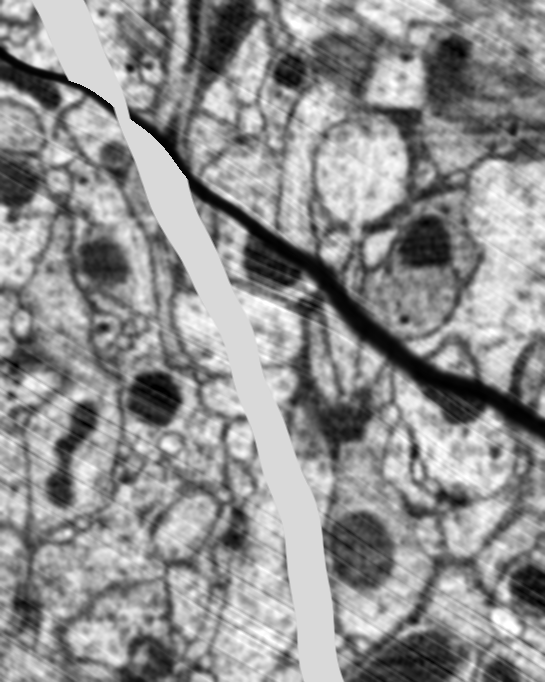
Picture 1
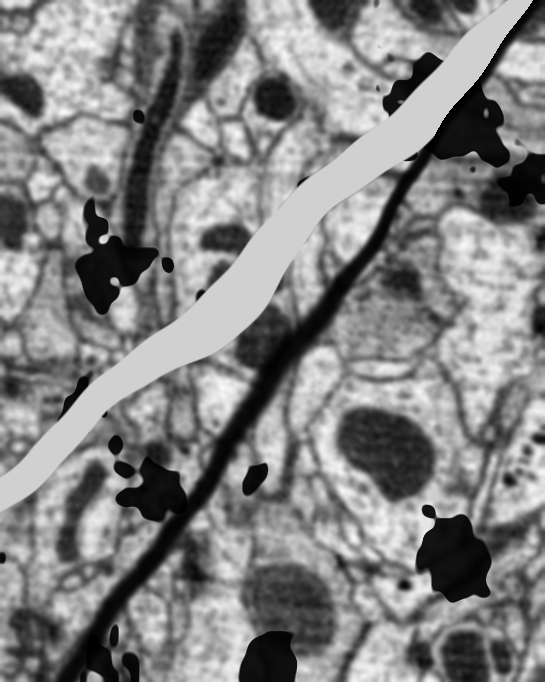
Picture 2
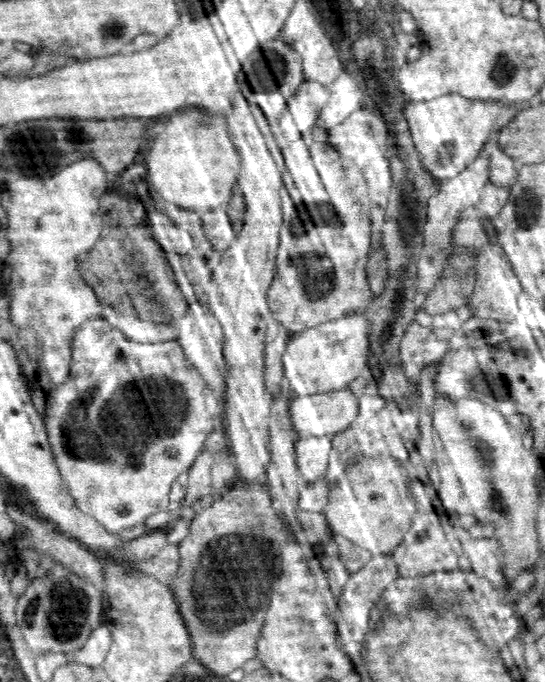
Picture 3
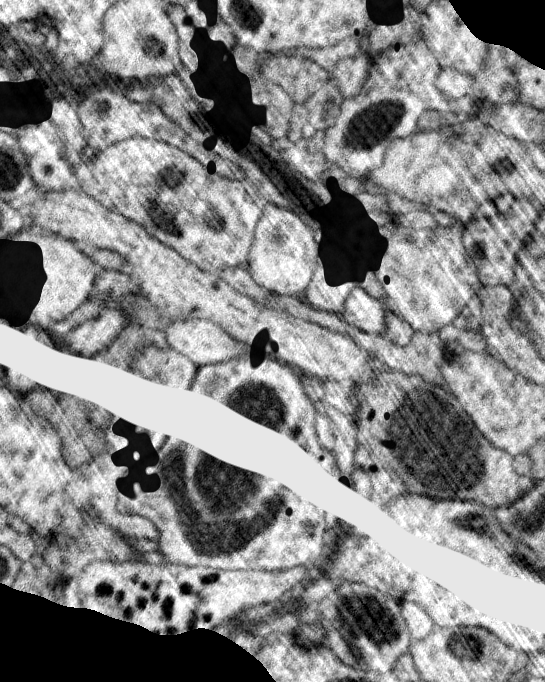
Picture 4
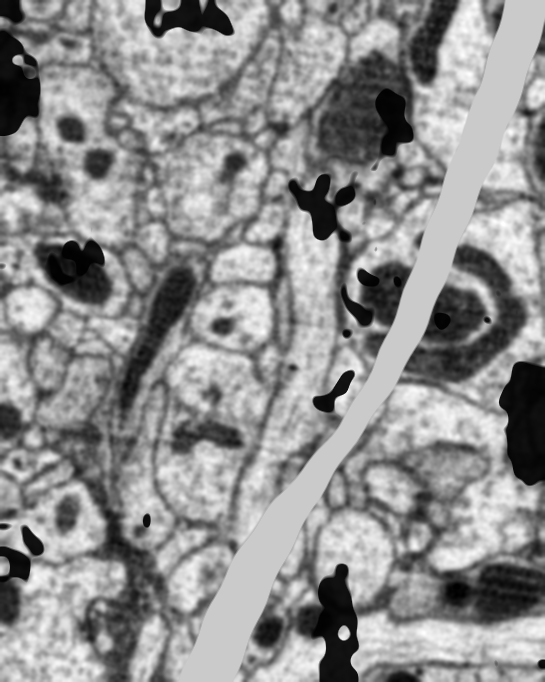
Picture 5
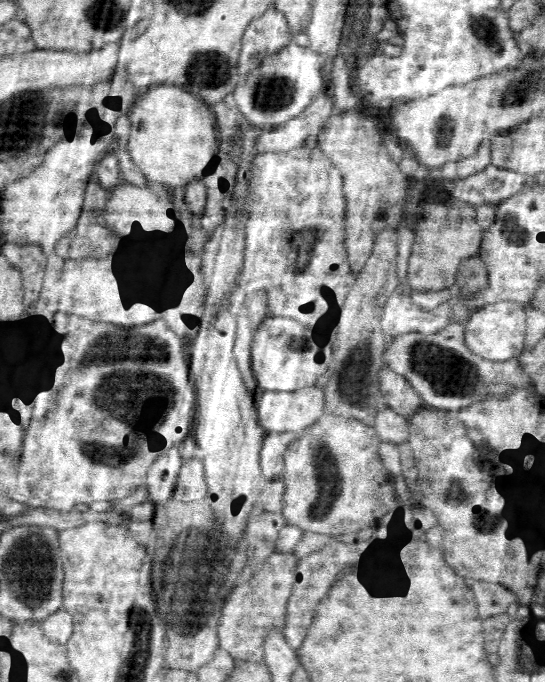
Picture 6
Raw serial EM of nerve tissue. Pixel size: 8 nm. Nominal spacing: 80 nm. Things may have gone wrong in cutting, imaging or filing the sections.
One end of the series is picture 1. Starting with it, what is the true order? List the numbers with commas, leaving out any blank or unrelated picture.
1, 2, 3, 4, 5, 6

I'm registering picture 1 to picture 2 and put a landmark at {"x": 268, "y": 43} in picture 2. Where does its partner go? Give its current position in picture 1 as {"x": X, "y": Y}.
{"x": 284, "y": 16}

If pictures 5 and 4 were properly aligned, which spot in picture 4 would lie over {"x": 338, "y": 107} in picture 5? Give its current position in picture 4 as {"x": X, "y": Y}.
{"x": 449, "y": 425}

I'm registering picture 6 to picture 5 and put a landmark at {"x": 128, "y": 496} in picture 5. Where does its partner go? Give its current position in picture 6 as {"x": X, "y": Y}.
{"x": 373, "y": 162}

